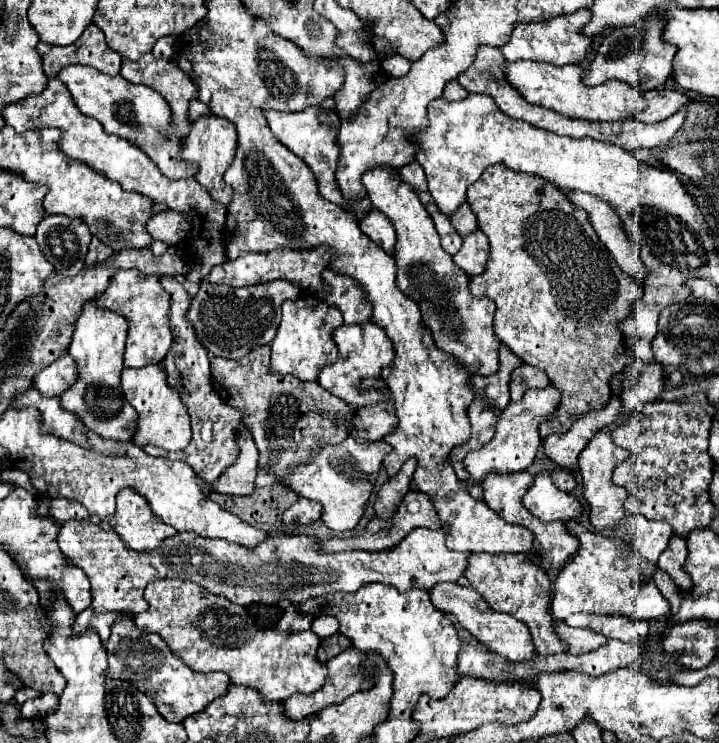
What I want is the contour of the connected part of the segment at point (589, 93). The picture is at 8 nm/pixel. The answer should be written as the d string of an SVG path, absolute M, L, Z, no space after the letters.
M514 61L504 65L504 75L508 83L518 89L518 93L534 105L552 109L568 119L586 119L586 121L618 121L636 117L644 109L644 97L640 91L630 89L630 85L620 81L608 81L596 87L582 85L582 67L580 65L562 65L554 67L544 61Z

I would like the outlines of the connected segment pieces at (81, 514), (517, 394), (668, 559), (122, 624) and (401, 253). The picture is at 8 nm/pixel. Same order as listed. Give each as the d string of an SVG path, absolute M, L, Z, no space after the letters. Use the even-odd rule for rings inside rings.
M50 499L50 513L60 523L64 523L68 519L80 519L80 521L90 519L90 515L86 513L86 509L74 505L70 501L62 501L62 499Z
M520 365L514 373L512 373L512 381L510 381L510 397L512 401L518 401L526 389L540 389L550 385L546 373L538 367L530 367L530 365Z
M674 535L668 543L668 547L664 549L664 553L658 559L658 567L662 571L666 571L672 581L680 587L680 589L690 589L692 587L692 579L682 571L682 563L686 561L686 539L680 535Z
M126 615L118 617L118 621L114 621L112 635L106 643L106 651L108 651L106 675L112 679L130 681L136 689L142 689L142 693L146 693L154 701L154 705L158 707L162 717L166 717L168 721L174 721L174 723L180 723L188 715L202 711L212 699L226 693L226 689L230 685L230 679L224 673L192 671L188 665L184 665L180 659L176 659L172 655L172 651L162 641L162 637L158 637L154 633L138 631L134 621Z
M374 169L374 173L366 173L366 177L362 177L362 183L366 185L372 207L382 211L396 229L396 285L404 295L418 303L422 321L432 331L432 339L438 349L452 355L456 361L462 361L460 365L470 375L486 377L496 373L498 349L502 343L492 327L496 311L494 301L470 295L468 275L462 273L462 269L454 265L452 257L440 247L440 237L434 229L432 217L410 185L398 181L396 169Z

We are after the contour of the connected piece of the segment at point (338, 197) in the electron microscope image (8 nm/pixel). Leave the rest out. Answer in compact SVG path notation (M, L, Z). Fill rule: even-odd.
M308 107L298 113L284 113L284 111L266 109L264 117L266 117L272 133L276 135L276 139L282 141L284 147L288 147L294 155L298 155L310 167L310 171L314 173L314 177L318 181L320 197L342 205L342 193L340 193L336 179L334 179L334 171L336 171L336 163L338 163L338 143L336 143L338 113L322 109L322 107Z

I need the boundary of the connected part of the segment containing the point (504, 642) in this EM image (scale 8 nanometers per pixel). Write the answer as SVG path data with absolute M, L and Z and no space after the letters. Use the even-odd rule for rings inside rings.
M436 583L428 593L436 609L448 615L454 615L462 627L466 627L478 641L486 643L498 655L510 661L522 661L526 657L532 657L534 645L532 645L532 637L526 625L522 625L522 621L510 615L500 615L498 611L492 611L490 605L486 605L486 601L472 587L462 587L458 583Z

